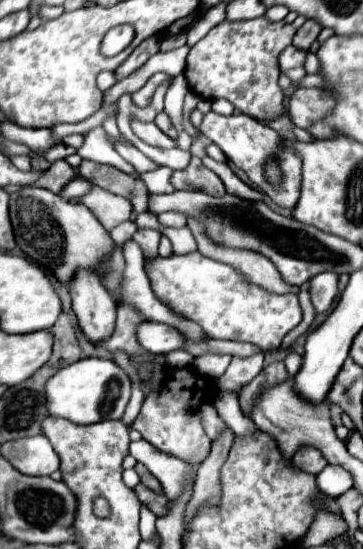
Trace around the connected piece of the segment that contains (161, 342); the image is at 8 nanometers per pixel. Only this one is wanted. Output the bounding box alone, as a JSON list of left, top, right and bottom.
[136,321,184,355]

